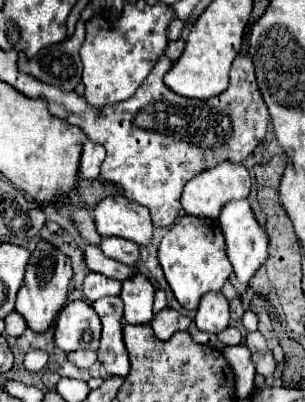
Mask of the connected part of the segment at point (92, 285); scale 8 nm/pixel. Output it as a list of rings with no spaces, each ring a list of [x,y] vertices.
[[[90,273],[84,279],[84,295],[90,303],[102,297],[118,297],[120,289],[122,289],[122,283],[118,283],[118,279],[110,279],[100,273]]]

